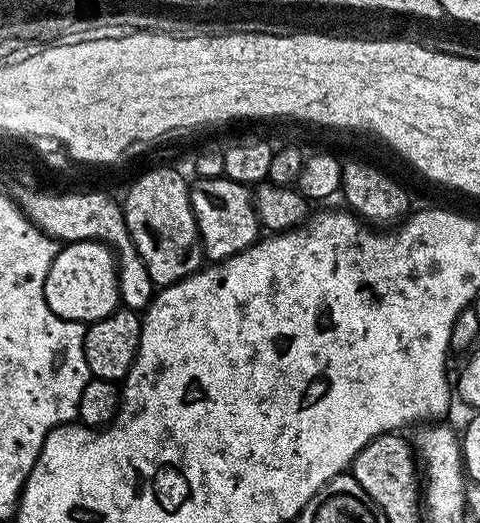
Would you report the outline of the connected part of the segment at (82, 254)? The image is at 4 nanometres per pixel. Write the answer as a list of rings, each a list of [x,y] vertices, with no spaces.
[[[74,241],[65,244],[52,260],[44,284],[44,298],[58,315],[67,321],[91,323],[106,319],[120,305],[116,278],[116,257],[103,241]]]

